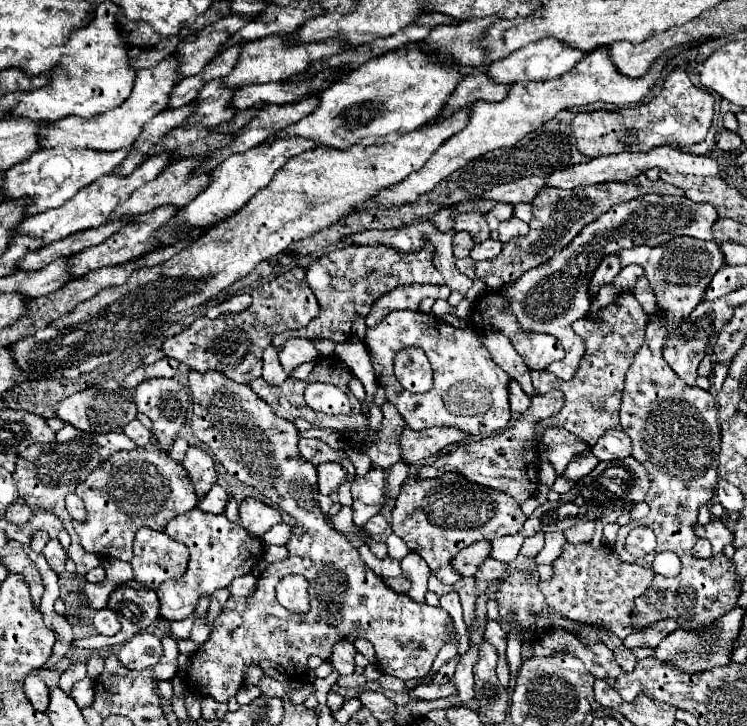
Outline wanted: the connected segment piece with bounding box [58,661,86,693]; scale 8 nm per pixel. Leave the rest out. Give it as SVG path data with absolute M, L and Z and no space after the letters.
M76 661L76 663L72 663L62 675L60 675L60 681L58 681L58 687L62 689L62 691L66 691L66 693L70 693L70 689L72 689L72 685L76 683L76 681L80 681L80 679L84 679L86 677L86 667L84 667L84 663L80 663L80 661Z

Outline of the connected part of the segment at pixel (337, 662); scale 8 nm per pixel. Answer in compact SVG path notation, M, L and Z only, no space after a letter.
M336 641L332 649L332 665L338 669L340 675L352 675L354 673L354 655L356 649L350 641Z

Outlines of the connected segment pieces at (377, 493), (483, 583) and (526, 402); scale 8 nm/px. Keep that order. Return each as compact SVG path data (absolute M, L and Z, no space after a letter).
M370 467L370 471L362 477L356 475L352 483L352 499L354 499L352 521L358 529L362 529L370 517L380 513L386 499L382 489L386 489L386 481L384 471L380 467Z
M494 559L484 561L478 567L476 575L474 575L474 579L477 582L477 595L483 594L487 590L487 587L489 588L489 585L492 585L498 577L504 577L504 575L506 575L506 565L504 563L494 561Z
M510 381L510 409L514 413L524 413L530 407L530 397L522 391L518 381Z

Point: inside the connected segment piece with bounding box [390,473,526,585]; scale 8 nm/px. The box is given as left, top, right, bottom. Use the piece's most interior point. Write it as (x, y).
(436, 518)

